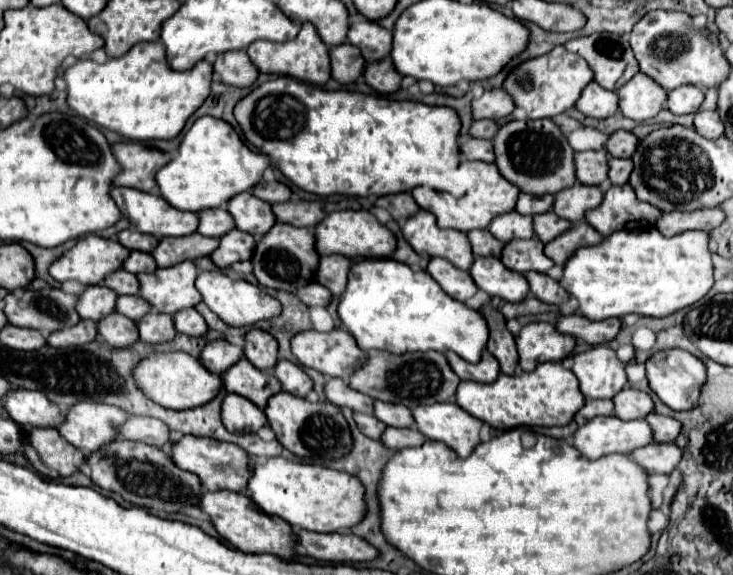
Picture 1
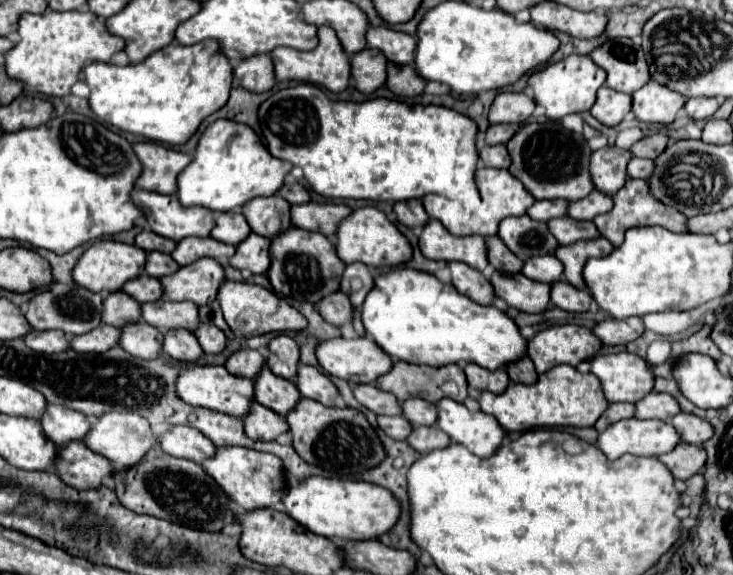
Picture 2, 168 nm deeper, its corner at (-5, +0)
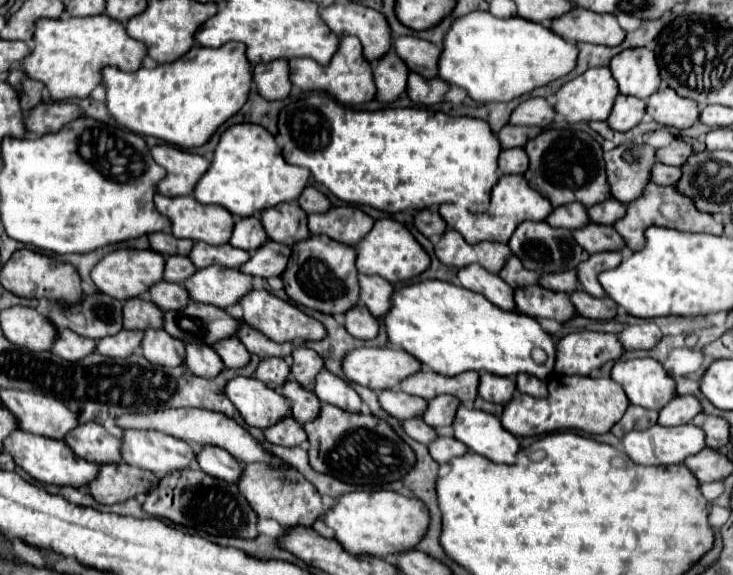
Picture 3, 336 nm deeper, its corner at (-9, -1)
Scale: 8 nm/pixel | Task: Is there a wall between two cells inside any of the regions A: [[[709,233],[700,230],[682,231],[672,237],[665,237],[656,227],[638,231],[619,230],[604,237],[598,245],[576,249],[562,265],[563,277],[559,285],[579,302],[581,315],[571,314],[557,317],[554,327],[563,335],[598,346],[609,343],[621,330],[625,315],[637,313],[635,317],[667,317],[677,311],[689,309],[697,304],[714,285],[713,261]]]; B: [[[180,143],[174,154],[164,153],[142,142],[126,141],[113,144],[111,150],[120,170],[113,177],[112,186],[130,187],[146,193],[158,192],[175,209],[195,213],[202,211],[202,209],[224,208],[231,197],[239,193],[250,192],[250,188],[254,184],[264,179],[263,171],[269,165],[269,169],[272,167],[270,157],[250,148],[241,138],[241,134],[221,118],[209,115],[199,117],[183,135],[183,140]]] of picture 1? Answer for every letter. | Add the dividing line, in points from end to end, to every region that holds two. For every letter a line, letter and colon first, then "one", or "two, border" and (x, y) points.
A: two, border (582, 316), (590, 320), (608, 317), (621, 317), (623, 319)
B: two, border (173, 154), (154, 175), (155, 186), (158, 191)

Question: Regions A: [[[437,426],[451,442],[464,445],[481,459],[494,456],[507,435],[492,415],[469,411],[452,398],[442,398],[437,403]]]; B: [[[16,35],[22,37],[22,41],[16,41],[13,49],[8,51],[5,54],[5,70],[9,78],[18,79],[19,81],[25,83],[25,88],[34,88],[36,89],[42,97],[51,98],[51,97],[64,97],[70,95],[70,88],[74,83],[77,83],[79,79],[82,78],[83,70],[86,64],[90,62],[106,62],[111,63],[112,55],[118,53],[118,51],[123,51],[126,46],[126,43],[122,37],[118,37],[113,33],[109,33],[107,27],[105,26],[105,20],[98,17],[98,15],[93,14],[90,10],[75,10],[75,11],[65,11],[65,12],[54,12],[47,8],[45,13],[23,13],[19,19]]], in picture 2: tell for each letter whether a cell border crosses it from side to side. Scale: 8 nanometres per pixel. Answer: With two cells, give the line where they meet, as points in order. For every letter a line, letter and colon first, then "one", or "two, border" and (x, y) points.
A: one
B: one

